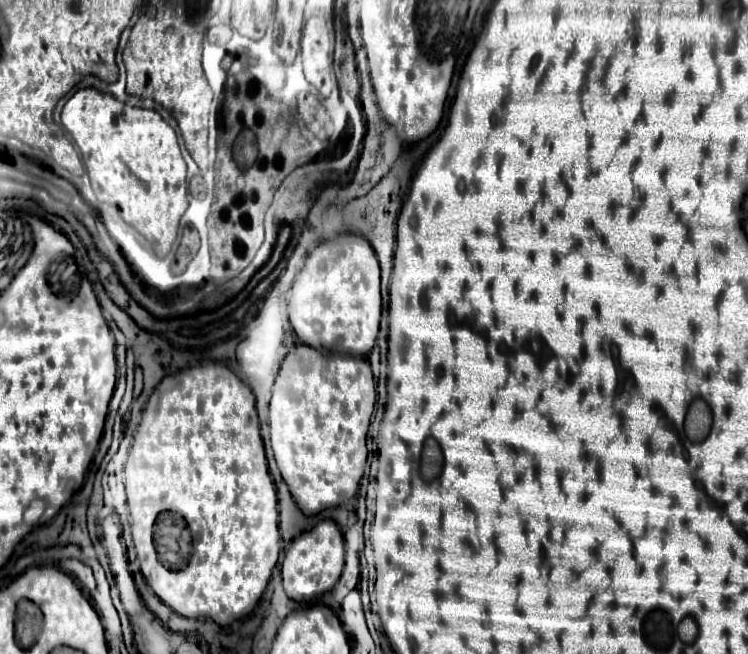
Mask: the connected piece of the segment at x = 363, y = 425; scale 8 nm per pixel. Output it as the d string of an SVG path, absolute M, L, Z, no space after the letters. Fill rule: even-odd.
M296 345L286 355L270 401L270 441L276 465L304 515L338 507L358 493L374 403L376 389L368 359L330 357L308 345Z

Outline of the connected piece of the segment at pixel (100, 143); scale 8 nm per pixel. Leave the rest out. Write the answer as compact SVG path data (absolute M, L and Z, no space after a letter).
M92 87L66 101L62 125L82 153L98 201L114 203L124 221L142 233L160 257L168 255L178 235L180 217L188 207L186 163L174 129L156 111L124 105Z

